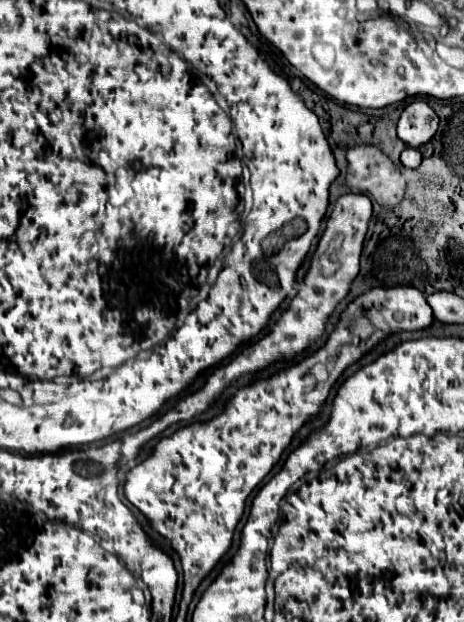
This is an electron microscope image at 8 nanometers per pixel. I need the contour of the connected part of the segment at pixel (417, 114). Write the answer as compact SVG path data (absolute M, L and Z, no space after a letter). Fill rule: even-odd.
M414 101L406 105L398 121L398 137L410 145L420 147L428 143L438 129L438 115L426 101Z

